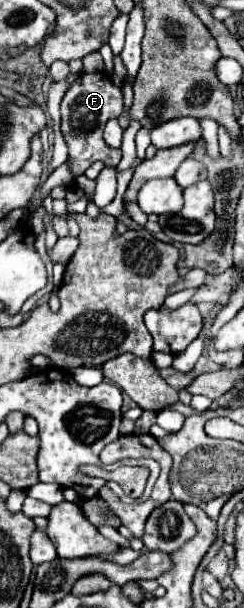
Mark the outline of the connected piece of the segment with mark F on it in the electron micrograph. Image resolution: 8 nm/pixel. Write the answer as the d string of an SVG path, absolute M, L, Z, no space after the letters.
M81 73L67 89L61 101L61 131L69 145L69 157L73 159L73 175L85 173L93 161L103 161L107 167L115 167L121 159L121 151L113 149L103 139L103 127L111 117L123 113L123 93L113 85L107 73Z

